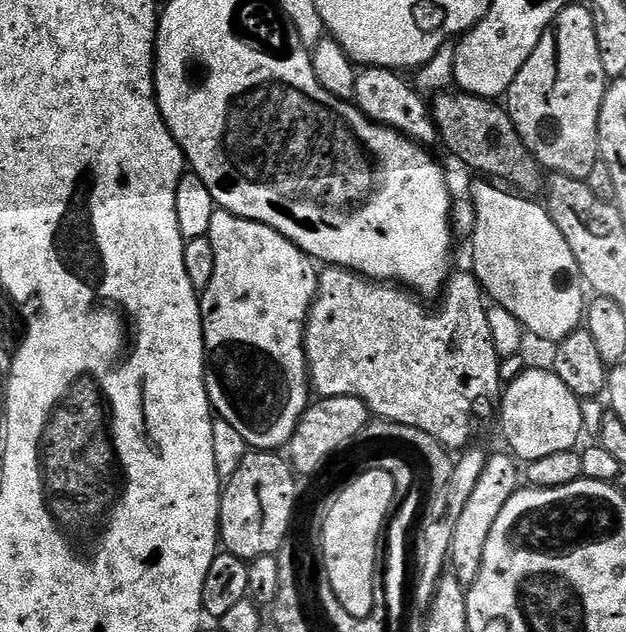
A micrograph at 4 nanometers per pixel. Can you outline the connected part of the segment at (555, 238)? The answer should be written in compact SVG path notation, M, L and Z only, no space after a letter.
M483 182L475 188L475 233L471 236L471 260L475 263L473 275L482 291L491 296L498 307L509 310L513 318L522 324L528 333L543 340L558 342L580 327L585 316L585 285L579 267L565 242L565 234L553 222L542 203L534 204L531 198L514 191L502 192L491 182Z

